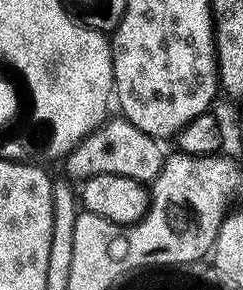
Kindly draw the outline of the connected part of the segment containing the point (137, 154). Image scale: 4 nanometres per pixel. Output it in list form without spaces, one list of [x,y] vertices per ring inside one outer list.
[[[123,116],[107,119],[106,123],[88,135],[64,158],[65,177],[72,182],[85,182],[93,177],[112,174],[130,177],[138,183],[151,183],[163,168],[165,151],[154,137],[144,134]]]

